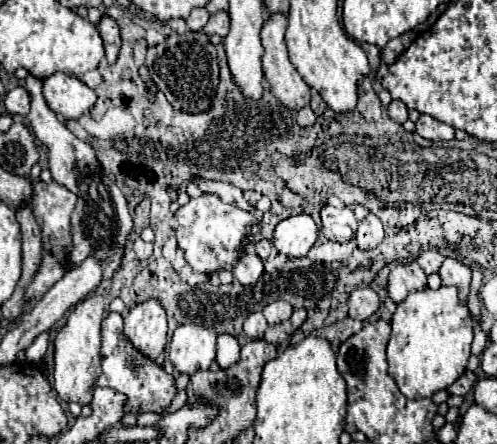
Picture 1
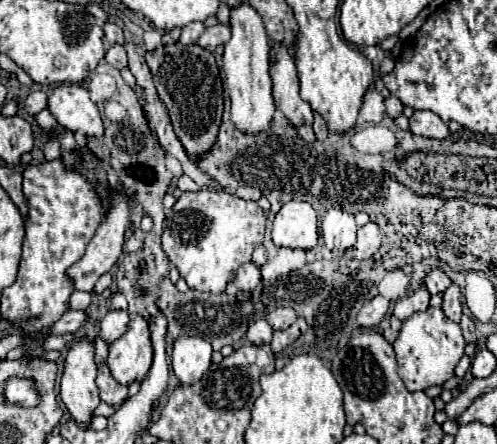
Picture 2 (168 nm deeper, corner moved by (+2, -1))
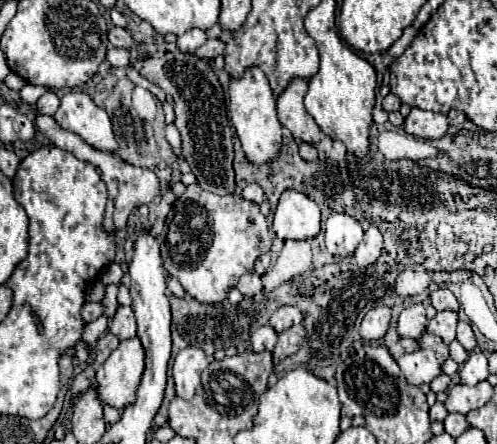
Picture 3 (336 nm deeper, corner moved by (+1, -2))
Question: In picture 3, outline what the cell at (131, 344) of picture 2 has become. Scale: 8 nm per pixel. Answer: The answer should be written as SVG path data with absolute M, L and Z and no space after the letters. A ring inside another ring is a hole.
M139 338L123 340L119 344L119 348L113 350L113 354L97 368L97 396L101 398L103 404L109 404L109 406L117 408L119 412L125 406L133 404L135 392L137 392L137 386L141 382L141 374L143 374L143 368L145 368L143 360L145 360L145 350L143 350Z

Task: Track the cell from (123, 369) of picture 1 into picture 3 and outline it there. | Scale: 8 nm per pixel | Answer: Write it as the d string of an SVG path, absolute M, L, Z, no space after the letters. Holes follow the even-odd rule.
M119 306L119 308L117 308L117 314L115 314L115 318L111 320L109 332L115 334L115 336L121 338L121 340L135 338L135 316L133 316L131 306Z

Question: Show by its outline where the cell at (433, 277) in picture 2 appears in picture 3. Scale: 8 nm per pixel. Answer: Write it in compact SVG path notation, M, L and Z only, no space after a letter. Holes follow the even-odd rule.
M439 288L439 290L431 292L431 304L435 306L437 312L441 312L441 310L459 312L459 302L457 302L457 298L453 296L453 292L447 290L447 288Z

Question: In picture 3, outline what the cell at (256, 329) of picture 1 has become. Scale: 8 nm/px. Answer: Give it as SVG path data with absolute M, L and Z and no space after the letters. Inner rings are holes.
M261 326L259 330L255 330L251 334L251 346L255 352L265 352L265 350L273 350L277 342L277 332L271 326Z

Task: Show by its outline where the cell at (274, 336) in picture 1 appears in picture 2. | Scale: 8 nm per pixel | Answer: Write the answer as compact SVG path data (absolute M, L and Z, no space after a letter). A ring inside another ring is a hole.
M274 331L272 343L270 343L270 347L272 347L274 355L280 355L280 353L282 353L282 349L284 349L286 345L290 345L294 339L296 339L296 337L290 337L286 331Z

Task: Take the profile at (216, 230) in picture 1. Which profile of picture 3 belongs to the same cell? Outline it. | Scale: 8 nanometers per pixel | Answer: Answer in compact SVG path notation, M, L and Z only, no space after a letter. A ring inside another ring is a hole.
M199 184L187 186L187 192L173 202L159 240L163 268L181 282L191 298L203 304L223 302L239 278L253 270L253 262L271 248L269 224L257 204L237 194L217 196Z

